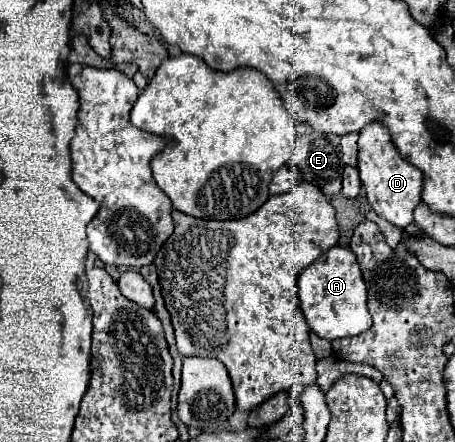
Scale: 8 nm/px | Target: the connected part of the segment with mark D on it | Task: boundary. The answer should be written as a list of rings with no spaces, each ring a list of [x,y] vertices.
[[[381,121],[367,123],[359,131],[359,157],[357,157],[357,169],[361,175],[361,183],[367,193],[367,201],[371,203],[373,211],[387,219],[389,223],[397,227],[407,227],[413,223],[413,209],[421,203],[423,193],[423,173],[405,161],[397,147],[391,141],[387,125],[381,125]]]

